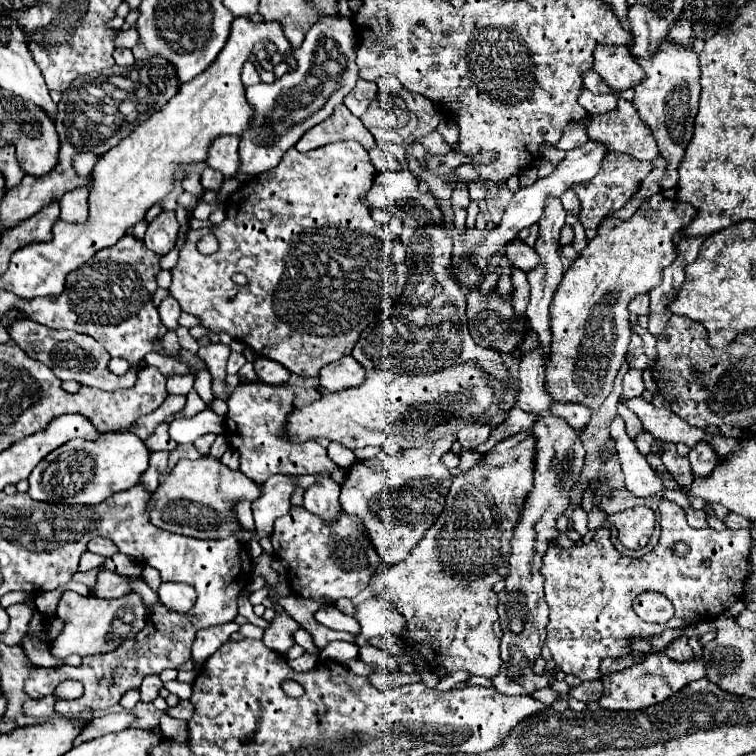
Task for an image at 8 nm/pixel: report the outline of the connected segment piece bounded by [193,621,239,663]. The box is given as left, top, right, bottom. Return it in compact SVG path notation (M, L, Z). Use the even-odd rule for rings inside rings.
M223 623L223 625L213 625L213 627L205 627L199 629L193 641L193 661L203 663L207 657L211 657L211 653L215 653L219 649L219 645L223 645L231 633L239 631L237 623Z

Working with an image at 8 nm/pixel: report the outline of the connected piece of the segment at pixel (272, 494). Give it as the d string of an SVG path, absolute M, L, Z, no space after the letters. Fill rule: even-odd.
M327 473L301 475L301 477L275 475L263 483L263 497L259 497L259 501L251 503L253 519L255 519L255 527L257 527L257 539L252 539L247 544L247 550L252 560L262 553L263 549L259 540L265 535L271 535L275 519L289 513L293 493L297 489L307 489L319 477L329 477L329 475Z

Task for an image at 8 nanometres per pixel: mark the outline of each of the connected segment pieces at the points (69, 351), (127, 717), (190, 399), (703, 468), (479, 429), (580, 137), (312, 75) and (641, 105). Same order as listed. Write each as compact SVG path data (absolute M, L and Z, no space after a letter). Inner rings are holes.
M23 319L11 325L11 337L29 357L35 357L37 361L45 363L59 379L75 379L81 385L97 387L103 391L117 391L117 389L131 387L137 379L139 369L129 369L125 375L121 375L121 379L113 375L107 369L109 353L103 349L103 345L99 345L99 341L95 341L89 335L75 333L75 331L63 331L63 329L49 329L33 319Z
M131 711L111 713L91 720L81 735L74 741L74 747L85 741L89 741L109 733L116 733L131 727L137 721L137 717Z
M194 388L186 397L187 401L184 409L177 413L175 418L192 417L206 408L206 403L198 396Z
M699 441L689 453L689 461L691 461L691 471L699 477L705 477L713 471L717 463L717 453L715 449L711 449L711 443Z
M469 425L459 431L457 441L461 443L463 451L475 451L481 443L489 439L489 427L487 425Z
M589 115L581 121L575 121L575 123L569 123L563 137L559 139L557 147L563 149L563 151L571 151L571 149L577 149L581 147L589 137L587 137L587 121L589 121Z
M321 15L307 31L295 57L299 67L293 73L285 73L271 85L257 83L247 87L247 99L255 105L255 119L251 129L241 137L239 173L255 177L279 165L283 153L291 149L303 133L331 117L335 107L343 105L343 99L353 91L361 77L355 61L355 27L351 25L351 19L343 15Z
M663 41L659 47L659 53L649 63L641 63L645 71L645 79L635 85L635 99L633 105L639 111L645 125L651 129L659 149L661 157L667 163L665 175L661 179L661 189L671 189L677 185L677 167L681 161L681 155L685 155L685 149L693 137L695 115L697 115L697 103L701 95L699 87L699 59L693 49L683 49L681 45L671 45L671 41Z

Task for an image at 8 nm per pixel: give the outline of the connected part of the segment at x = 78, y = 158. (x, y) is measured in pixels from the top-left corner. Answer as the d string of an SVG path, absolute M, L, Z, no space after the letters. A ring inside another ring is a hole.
M77 153L75 155L75 159L73 159L73 167L75 167L75 173L79 175L79 177L87 177L89 173L91 173L91 169L95 167L95 163L97 163L97 155L95 153Z

